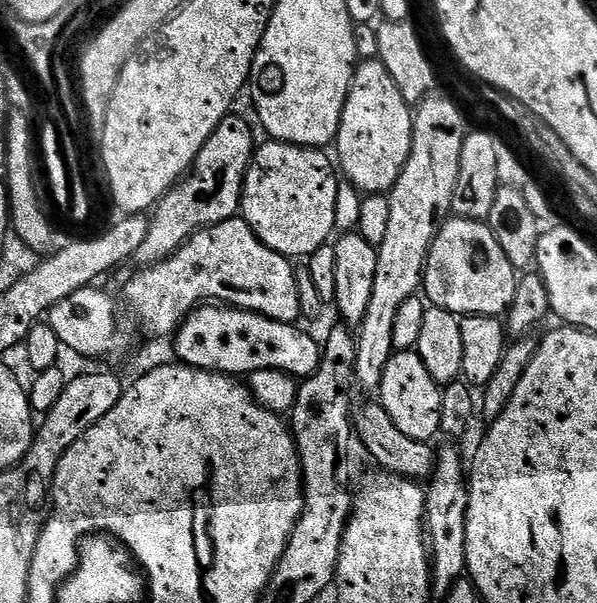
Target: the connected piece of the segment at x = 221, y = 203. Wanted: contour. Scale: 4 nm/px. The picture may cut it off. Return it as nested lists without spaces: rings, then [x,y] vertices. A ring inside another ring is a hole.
[[[237,114],[225,116],[196,155],[190,171],[169,190],[151,213],[146,238],[134,257],[140,266],[169,260],[195,232],[233,219],[240,212],[244,179],[252,164],[252,128]]]

